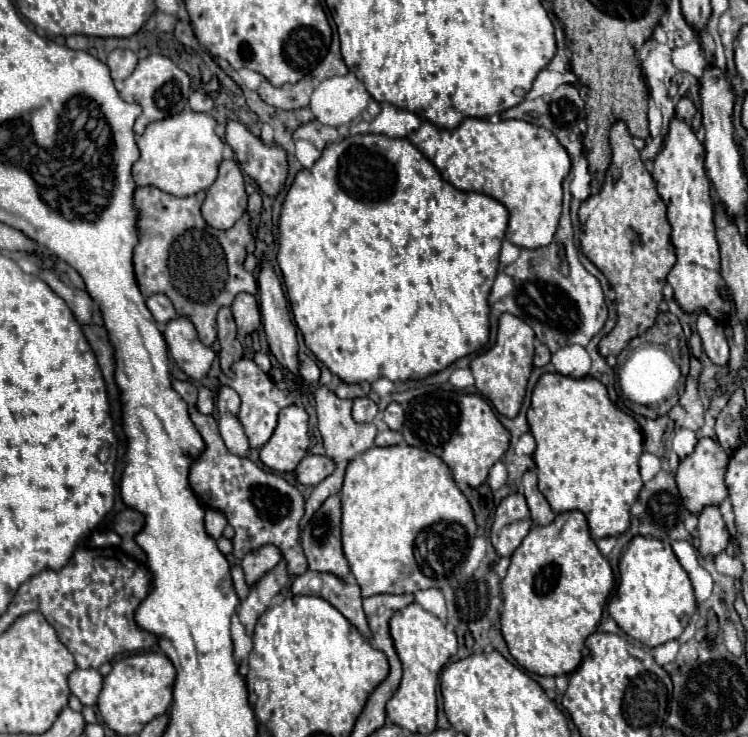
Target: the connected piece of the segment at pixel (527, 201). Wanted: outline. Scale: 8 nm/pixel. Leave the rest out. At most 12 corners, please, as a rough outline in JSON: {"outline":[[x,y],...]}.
{"outline":[[524,120],[422,122],[408,140],[454,188],[552,242],[570,158]]}

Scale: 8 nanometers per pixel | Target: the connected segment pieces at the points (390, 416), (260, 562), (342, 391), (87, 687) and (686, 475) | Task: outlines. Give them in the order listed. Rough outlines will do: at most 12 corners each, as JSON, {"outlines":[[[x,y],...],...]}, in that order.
{"outlines":[[[398,402],[388,404],[384,422],[390,430],[402,430],[404,410]],[[266,544],[242,558],[252,586],[280,562],[282,554]],[[338,384],[338,398],[360,398],[370,394],[370,384]],[[76,668],[68,676],[72,694],[94,706],[102,690],[98,670]],[[712,438],[680,460],[684,506],[700,514],[728,496],[728,454]]]}

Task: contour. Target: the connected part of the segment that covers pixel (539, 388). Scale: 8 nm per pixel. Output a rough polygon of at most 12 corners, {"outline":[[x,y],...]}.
{"outline":[[546,372],[532,392],[538,488],[626,532],[642,430],[606,386]]}

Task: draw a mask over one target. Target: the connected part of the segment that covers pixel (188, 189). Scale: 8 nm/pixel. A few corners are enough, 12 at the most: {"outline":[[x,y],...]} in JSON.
{"outline":[[182,110],[138,138],[138,186],[208,190],[224,142],[210,114]]}

